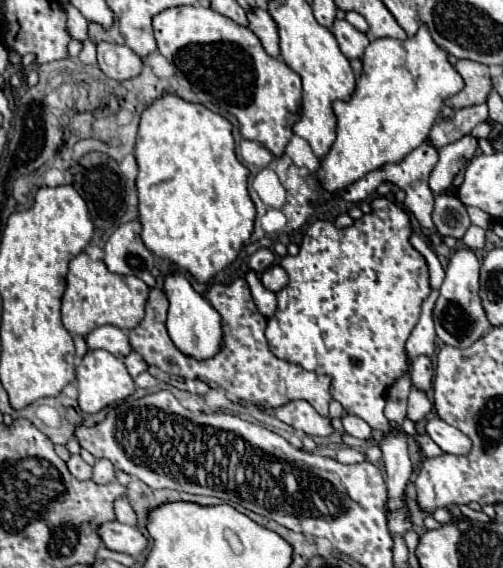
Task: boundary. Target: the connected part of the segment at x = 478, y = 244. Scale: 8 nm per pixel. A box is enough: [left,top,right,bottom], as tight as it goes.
[461,225,485,249]

